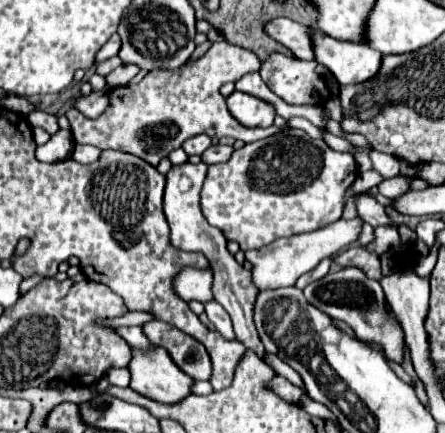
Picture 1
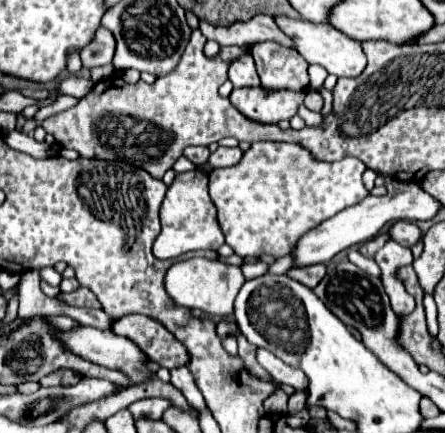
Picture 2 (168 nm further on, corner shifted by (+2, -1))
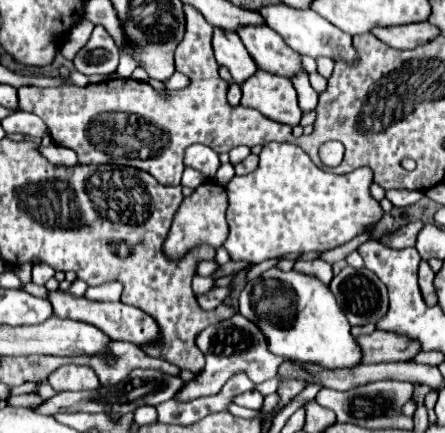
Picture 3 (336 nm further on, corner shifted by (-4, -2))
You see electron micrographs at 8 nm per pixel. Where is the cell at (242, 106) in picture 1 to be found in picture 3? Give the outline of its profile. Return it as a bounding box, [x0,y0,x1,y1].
[242,72,302,126]

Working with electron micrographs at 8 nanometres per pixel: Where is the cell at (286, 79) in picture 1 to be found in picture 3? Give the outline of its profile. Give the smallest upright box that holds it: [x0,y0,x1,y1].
[238,26,304,78]

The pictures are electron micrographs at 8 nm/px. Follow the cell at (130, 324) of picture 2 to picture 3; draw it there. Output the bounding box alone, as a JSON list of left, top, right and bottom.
[50,290,162,346]

